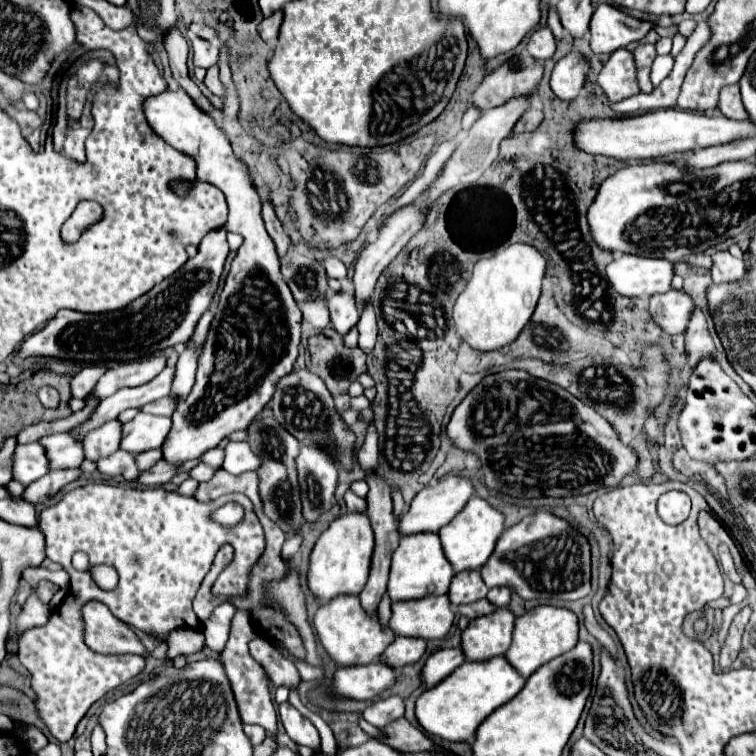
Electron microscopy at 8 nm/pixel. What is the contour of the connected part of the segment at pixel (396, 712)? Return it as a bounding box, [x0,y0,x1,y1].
[362,696,404,728]

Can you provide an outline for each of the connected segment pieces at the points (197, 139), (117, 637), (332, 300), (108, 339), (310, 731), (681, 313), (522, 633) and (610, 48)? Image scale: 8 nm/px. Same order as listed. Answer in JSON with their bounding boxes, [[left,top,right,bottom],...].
[[144,88,302,462],[84,602,150,658],[328,290,360,336],[18,230,228,362],[278,704,320,752],[648,290,692,334],[506,604,578,678],[590,4,654,54]]

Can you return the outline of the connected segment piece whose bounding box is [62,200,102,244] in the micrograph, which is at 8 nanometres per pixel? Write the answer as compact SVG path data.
M82 201L74 210L74 214L64 222L62 226L62 238L64 242L72 244L76 242L86 228L90 228L94 222L102 218L102 208L95 201Z

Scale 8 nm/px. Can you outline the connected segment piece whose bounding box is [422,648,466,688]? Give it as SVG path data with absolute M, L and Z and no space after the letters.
M444 648L444 650L434 652L426 660L426 666L422 670L426 688L436 686L440 680L444 680L448 674L452 674L454 668L458 668L464 662L466 662L466 656L464 656L462 648Z

